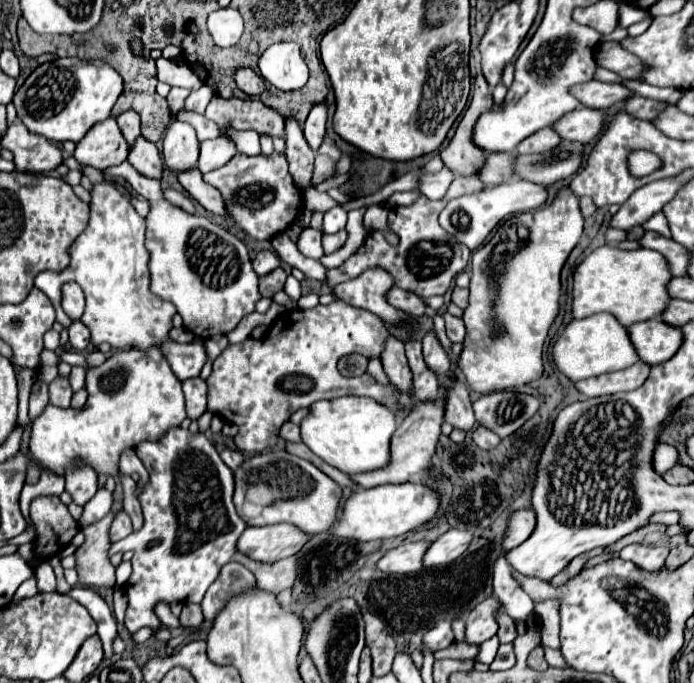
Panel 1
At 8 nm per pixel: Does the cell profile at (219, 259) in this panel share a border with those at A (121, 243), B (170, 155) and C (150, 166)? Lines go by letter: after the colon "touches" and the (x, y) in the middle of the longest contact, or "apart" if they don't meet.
A: touches (149, 271)
B: apart
C: touches (141, 174)

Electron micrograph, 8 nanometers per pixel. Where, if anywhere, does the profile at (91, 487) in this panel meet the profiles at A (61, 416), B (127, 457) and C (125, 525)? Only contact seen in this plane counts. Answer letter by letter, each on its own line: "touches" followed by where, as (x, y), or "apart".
A: touches (84, 461)
B: apart
C: apart

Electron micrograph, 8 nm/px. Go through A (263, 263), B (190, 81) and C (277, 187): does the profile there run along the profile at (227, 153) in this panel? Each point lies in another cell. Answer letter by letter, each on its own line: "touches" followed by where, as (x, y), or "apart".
A: apart
B: apart
C: touches (221, 166)

